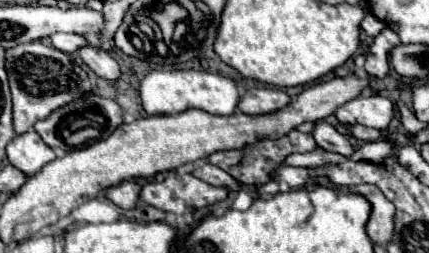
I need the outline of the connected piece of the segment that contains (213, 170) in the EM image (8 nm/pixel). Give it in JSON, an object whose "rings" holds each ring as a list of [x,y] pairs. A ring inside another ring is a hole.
{"rings":[[[203,163],[201,167],[197,167],[193,171],[193,175],[199,177],[199,179],[203,179],[203,181],[207,181],[207,183],[211,183],[211,185],[227,185],[233,191],[241,189],[239,181],[235,181],[229,173],[225,173],[223,169],[219,169],[217,165],[211,165],[211,163]]]}

